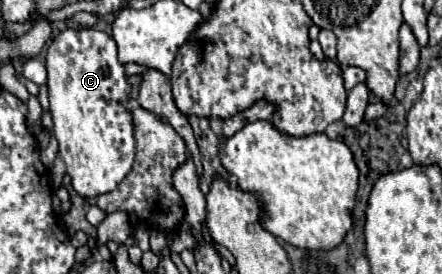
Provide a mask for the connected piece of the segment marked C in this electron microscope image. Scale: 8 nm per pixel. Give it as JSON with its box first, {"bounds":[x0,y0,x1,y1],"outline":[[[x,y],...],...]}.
{"bounds":[45,28,135,200],"outline":[[[67,28],[53,40],[45,64],[53,130],[75,192],[85,200],[113,192],[129,174],[135,158],[133,124],[127,108],[129,82],[117,60],[113,38],[93,28]]]}

